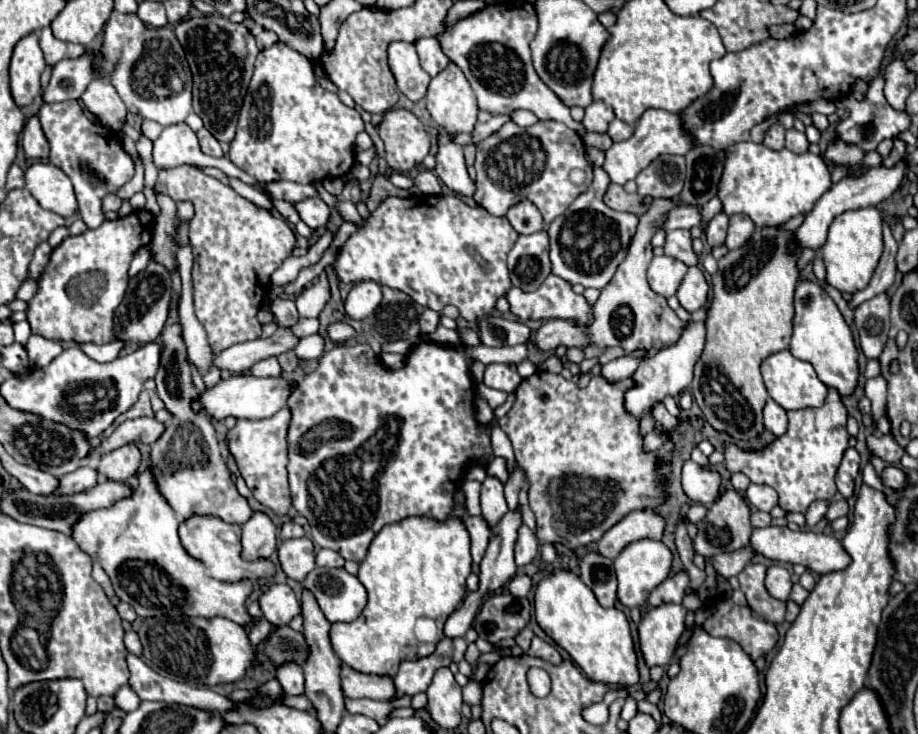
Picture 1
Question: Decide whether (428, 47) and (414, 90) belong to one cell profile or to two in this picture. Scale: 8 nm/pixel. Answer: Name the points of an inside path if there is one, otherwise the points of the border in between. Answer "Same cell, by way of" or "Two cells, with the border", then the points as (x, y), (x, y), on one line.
Two cells, with the border (414, 42), (416, 51), (418, 52), (420, 65), (422, 66), (422, 69), (424, 69), (424, 71), (428, 73), (428, 75), (431, 75), (431, 78)

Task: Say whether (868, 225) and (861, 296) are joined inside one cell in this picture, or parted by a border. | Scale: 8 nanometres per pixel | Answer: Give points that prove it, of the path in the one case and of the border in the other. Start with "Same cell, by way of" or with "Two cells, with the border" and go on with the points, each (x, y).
Two cells, with the border (853, 294), (868, 286), (881, 259), (883, 253), (883, 221)

